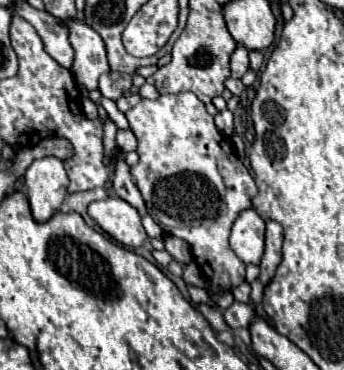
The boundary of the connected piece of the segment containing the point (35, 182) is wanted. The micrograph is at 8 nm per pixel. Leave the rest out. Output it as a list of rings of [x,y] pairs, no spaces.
[[[44,157],[36,159],[26,175],[26,197],[32,209],[32,215],[38,223],[48,221],[64,201],[68,189],[68,175],[60,159]]]

